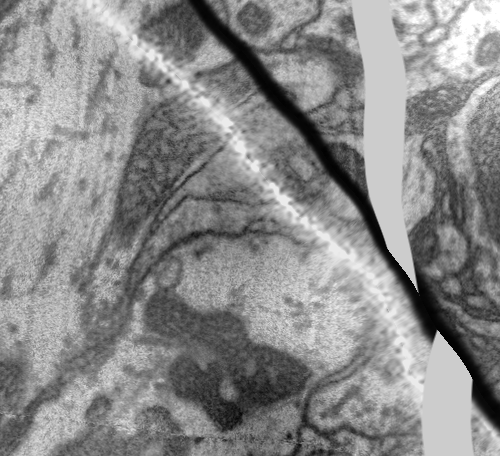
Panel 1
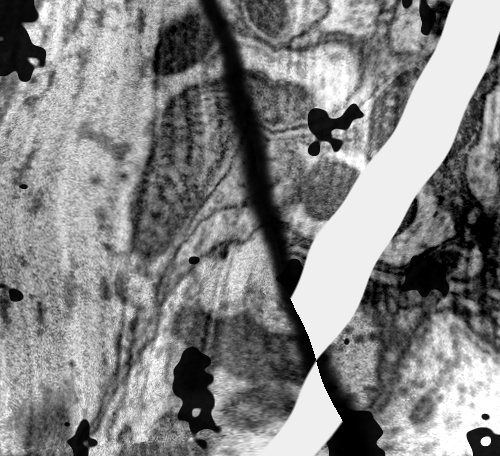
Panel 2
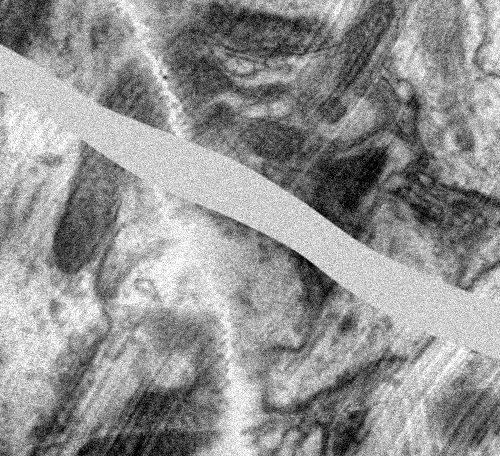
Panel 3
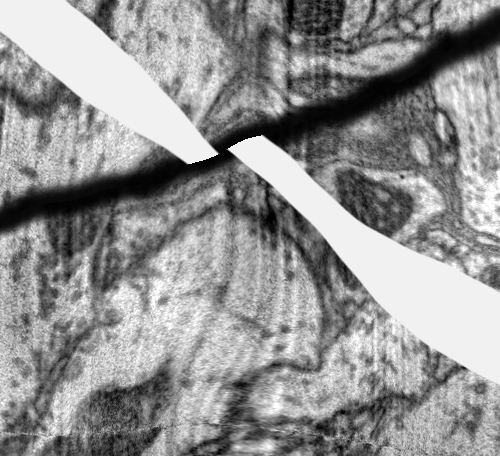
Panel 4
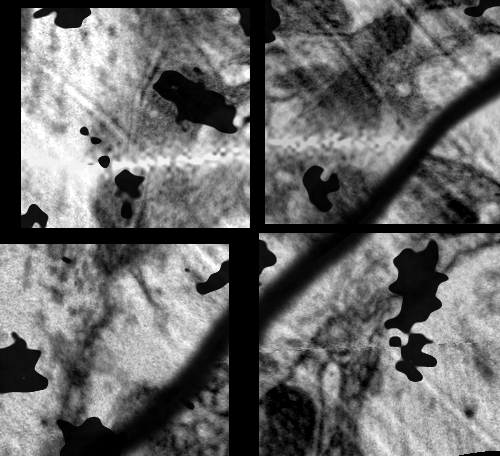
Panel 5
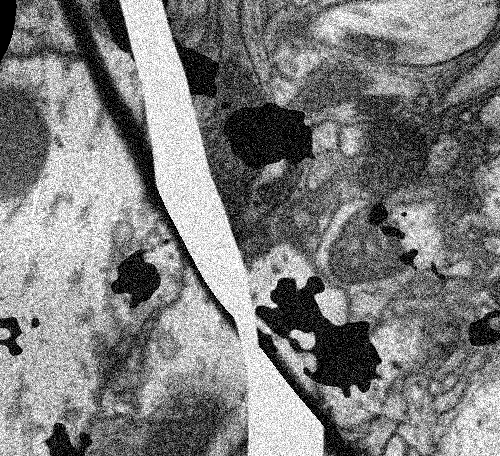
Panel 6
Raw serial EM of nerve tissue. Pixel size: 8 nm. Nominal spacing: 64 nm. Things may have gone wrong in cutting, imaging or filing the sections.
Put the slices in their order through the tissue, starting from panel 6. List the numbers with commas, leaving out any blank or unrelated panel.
6, 5, 4, 3, 2, 1

